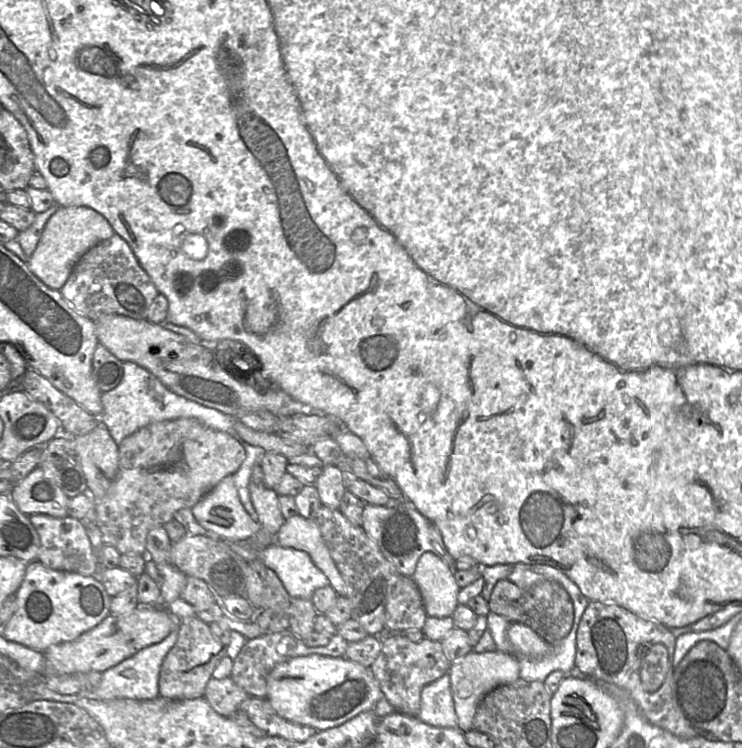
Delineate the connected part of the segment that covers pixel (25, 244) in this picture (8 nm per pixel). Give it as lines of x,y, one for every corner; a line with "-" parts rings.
54,202
46,211
36,213
33,223
26,230
20,231
14,240
3,243
5,248
27,263
28,257
39,243
47,221
60,207
61,205

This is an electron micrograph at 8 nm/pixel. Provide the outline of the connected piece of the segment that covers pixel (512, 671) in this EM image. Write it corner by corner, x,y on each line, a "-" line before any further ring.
499,650
489,652
469,652
452,661
449,667
454,708
458,718
458,728
462,732
472,729
477,707
486,693
493,688
510,684
520,678
518,656

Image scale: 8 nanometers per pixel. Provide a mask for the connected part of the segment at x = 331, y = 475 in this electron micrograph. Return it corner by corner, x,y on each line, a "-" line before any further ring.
325,465
316,480
319,499
323,506
339,509
346,489
346,475
336,466

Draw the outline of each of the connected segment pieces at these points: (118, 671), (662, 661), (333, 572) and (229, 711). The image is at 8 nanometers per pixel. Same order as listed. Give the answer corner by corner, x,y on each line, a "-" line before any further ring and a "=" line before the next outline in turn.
170,606
168,610
177,619
177,626
167,637
158,643
146,647
130,658
125,659
116,666
102,672
102,680
99,687
94,691
81,689
78,696
94,700
113,700
119,698
129,698
134,700
151,700
159,696
159,673
163,659
175,644
178,637
178,628
181,621
179,607
=
653,644
647,651
640,670
640,679
645,691
653,693
660,688
669,671
668,651
661,644
=
300,515
286,519
276,534
274,543
306,552
326,575
338,596
350,598
350,587
338,571
315,519
=
230,676
220,679
211,677
203,694
211,707
225,717
234,714
249,696

